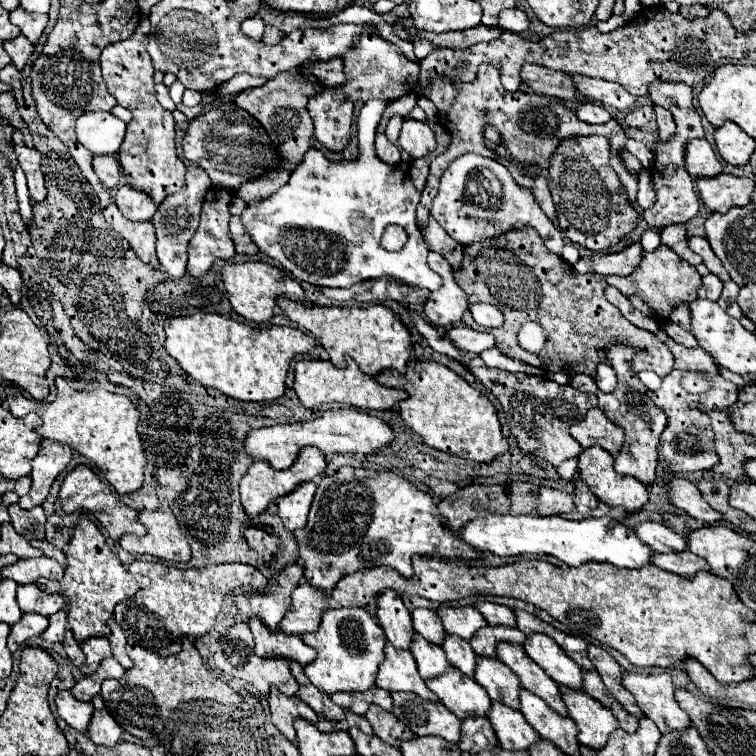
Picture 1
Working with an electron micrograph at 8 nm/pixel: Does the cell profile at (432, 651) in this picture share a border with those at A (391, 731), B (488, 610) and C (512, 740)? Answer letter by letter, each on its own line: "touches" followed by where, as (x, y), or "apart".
A: apart
B: apart
C: apart

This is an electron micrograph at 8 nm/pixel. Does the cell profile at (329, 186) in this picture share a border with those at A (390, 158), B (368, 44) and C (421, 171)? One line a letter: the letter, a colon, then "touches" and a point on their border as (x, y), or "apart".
A: touches (380, 159)
B: touches (378, 99)
C: touches (412, 182)

